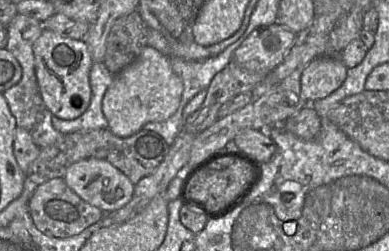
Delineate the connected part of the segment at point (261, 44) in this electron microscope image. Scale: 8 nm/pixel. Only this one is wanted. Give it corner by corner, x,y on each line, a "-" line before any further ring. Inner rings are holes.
276,23
253,30
232,54
232,62
257,73
270,72
283,62
296,34

